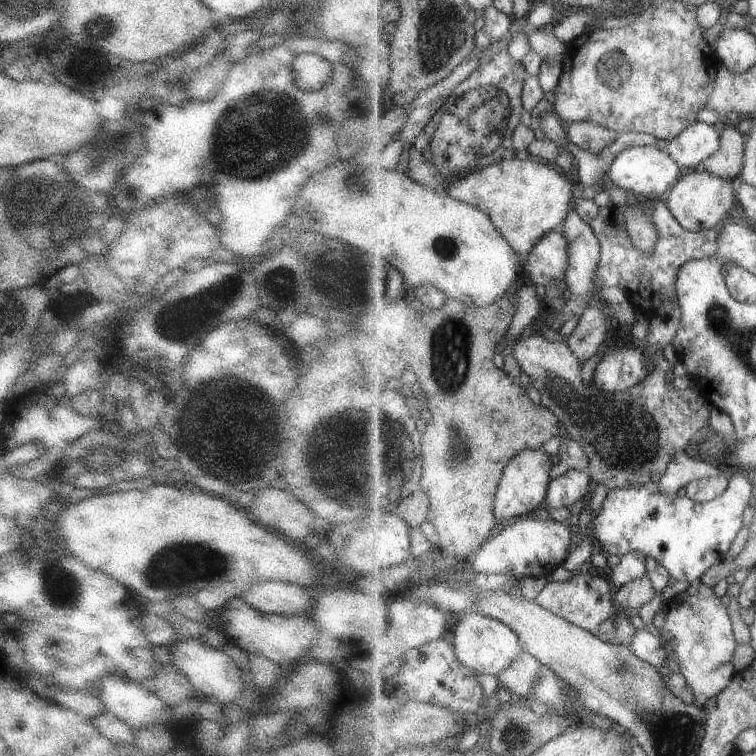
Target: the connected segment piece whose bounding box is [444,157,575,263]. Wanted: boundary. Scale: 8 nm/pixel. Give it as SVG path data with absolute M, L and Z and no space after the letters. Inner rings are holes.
M512 158L500 160L496 164L478 168L466 178L446 178L452 180L448 194L464 200L472 206L486 211L502 236L518 251L524 263L532 249L553 230L562 229L574 209L574 185L568 173L562 174L556 168L536 163L532 159Z

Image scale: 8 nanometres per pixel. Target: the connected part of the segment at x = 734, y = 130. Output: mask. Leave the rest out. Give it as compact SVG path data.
M727 125L721 149L708 161L704 161L702 168L726 180L740 176L745 168L748 141L747 135L740 132L738 127Z

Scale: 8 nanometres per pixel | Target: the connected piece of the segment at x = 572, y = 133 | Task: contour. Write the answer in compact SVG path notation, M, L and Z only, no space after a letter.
M578 121L569 128L565 141L572 141L588 152L600 154L602 150L606 150L606 147L612 146L619 135L616 130L610 130L610 127L602 126L602 124Z

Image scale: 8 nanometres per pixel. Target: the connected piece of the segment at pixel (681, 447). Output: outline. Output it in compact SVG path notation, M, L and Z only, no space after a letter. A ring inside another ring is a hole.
M528 332L522 338L519 339L518 343L512 346L513 355L515 359L518 361L521 370L529 375L530 380L534 383L534 386L541 393L541 400L543 401L543 405L547 406L550 410L554 411L554 414L558 415L558 418L561 419L562 425L564 427L564 431L567 436L576 439L580 444L584 446L584 450L588 452L588 456L592 460L592 466L589 466L589 473L591 477L595 481L595 485L604 484L604 486L608 486L611 491L614 491L618 488L640 488L640 486L644 486L645 484L650 484L650 482L659 481L668 470L668 467L672 462L674 462L674 458L676 454L680 454L680 452L684 452L686 448L688 448L688 444L690 444L690 440L694 437L700 437L701 434L706 433L709 430L710 417L713 416L713 412L716 406L706 398L706 395L702 394L701 391L696 387L696 385L691 385L686 389L675 390L671 386L671 375L672 372L672 364L668 361L668 358L664 355L664 352L660 354L660 360L658 360L658 366L656 366L656 357L655 364L653 365L653 373L644 381L641 382L640 385L634 386L633 389L625 390L621 393L608 392L608 390L602 390L598 385L594 383L591 386L587 386L586 382L584 382L584 366L582 362L580 362L580 358L572 352L572 348L568 346L568 343L564 344L560 341L550 341L545 338L541 333L531 333Z

